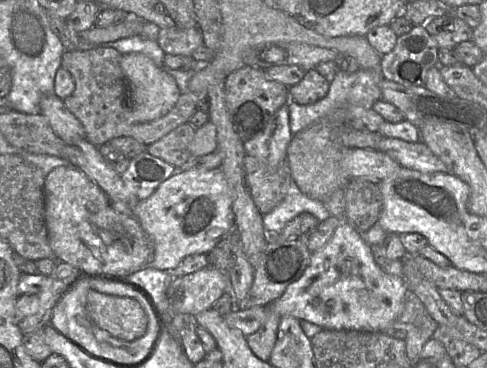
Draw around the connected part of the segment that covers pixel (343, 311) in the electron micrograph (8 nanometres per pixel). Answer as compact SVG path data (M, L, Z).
M341 222L327 243L311 253L302 275L279 298L264 306L234 309L222 316L244 336L254 333L272 311L309 321L322 329L383 332L402 312L408 291L403 276L389 274L378 266L370 245L348 223Z

